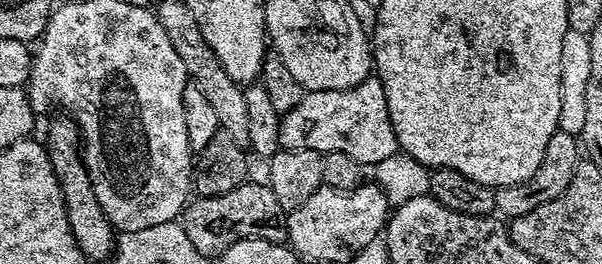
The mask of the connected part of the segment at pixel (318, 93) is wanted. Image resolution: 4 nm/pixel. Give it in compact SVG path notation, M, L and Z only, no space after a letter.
M368 76L364 82L353 88L306 91L301 104L297 104L297 108L280 117L279 144L285 150L305 148L315 150L321 155L345 152L345 156L353 156L353 160L363 163L367 168L373 168L381 160L389 160L389 156L393 156L399 150L399 141L389 120L389 104L385 100L385 88L381 80L378 76Z

